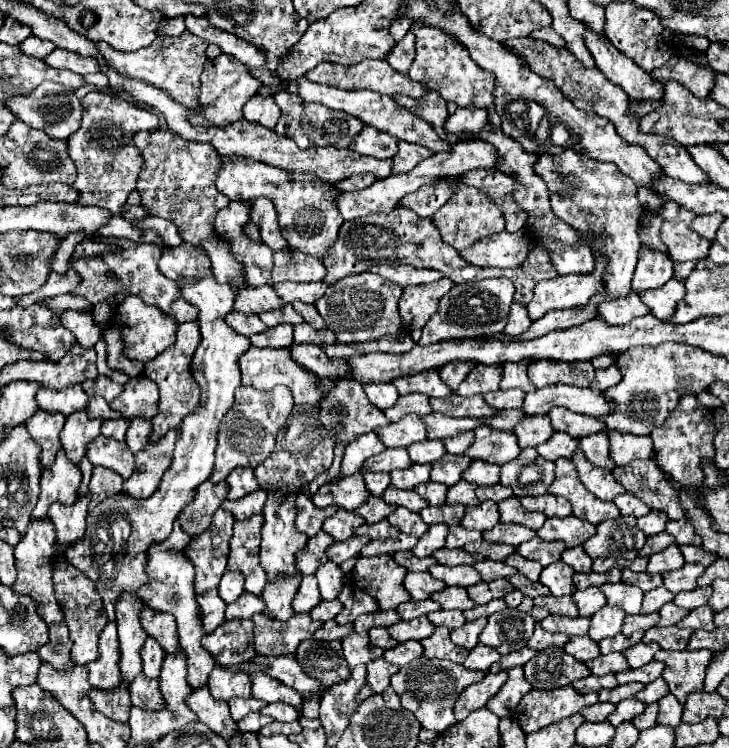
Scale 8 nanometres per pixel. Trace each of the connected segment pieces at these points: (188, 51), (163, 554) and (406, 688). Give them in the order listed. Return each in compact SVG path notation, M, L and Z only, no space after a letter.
M184 32L178 38L172 36L158 36L156 42L152 42L152 46L148 48L140 48L136 52L118 52L112 50L112 46L100 42L96 44L100 54L104 56L106 64L110 64L112 68L116 68L120 74L130 76L130 78L138 78L144 82L150 82L154 86L160 86L162 90L166 90L176 102L182 102L188 108L196 108L198 104L198 94L200 94L200 74L204 70L206 64L206 42L202 38L196 38L194 34Z
M176 520L172 534L164 542L154 544L148 550L146 572L150 576L150 584L140 588L138 594L142 602L146 602L148 606L154 606L156 610L162 610L162 612L170 612L176 618L178 640L180 640L180 646L184 646L184 652L188 656L188 682L192 688L198 688L208 682L208 674L216 664L214 664L214 658L200 644L200 638L204 636L204 628L200 626L200 606L196 606L196 592L192 590L192 582L194 582L192 562L188 562L184 554L188 542L190 542L190 536L180 528Z
M416 658L416 662L410 662L408 666L402 666L392 676L392 688L400 696L402 706L412 712L422 728L444 732L448 726L456 724L454 718L454 702L462 694L462 690L470 684L476 684L484 678L484 672L472 672L466 670L462 664L450 662L450 660L428 660L428 658Z

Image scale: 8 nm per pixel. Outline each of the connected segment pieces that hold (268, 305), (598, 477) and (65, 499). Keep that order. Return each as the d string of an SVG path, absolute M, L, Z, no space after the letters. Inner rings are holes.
M270 284L260 288L240 288L234 298L234 310L236 312L248 312L248 314L262 314L266 310L282 308L284 302L278 298L274 288Z
M580 450L574 452L572 462L576 466L578 478L580 482L592 492L596 494L600 500L614 500L618 494L624 494L624 486L616 484L616 480L612 478L612 474L608 470L600 470L598 466L592 466L584 454L580 454Z
M60 452L56 456L54 466L42 470L40 498L36 508L32 510L32 518L36 520L46 518L46 512L54 502L72 506L72 502L76 502L76 490L80 486L80 480L82 480L80 468L74 462L70 462L64 452Z

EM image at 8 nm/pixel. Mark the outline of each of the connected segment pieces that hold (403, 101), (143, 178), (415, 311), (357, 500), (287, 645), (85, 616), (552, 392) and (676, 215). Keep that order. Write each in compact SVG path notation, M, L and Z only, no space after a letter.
M430 90L430 94L424 94L424 98L410 98L410 96L400 96L400 94L396 94L392 98L398 106L404 106L408 112L426 120L436 130L436 134L440 134L440 138L444 142L448 142L448 144L464 142L460 136L448 134L444 130L444 122L448 120L448 110L446 110L446 100L438 92Z
M162 128L138 132L134 144L144 158L136 188L140 192L142 206L148 210L148 214L170 220L178 226L182 240L204 248L212 260L214 276L218 282L228 284L230 280L242 276L242 266L230 256L228 244L214 234L212 226L216 212L230 204L230 200L216 190L216 174L222 166L218 152L208 144L182 140L178 134L172 134L170 130Z
M440 278L432 284L422 286L408 286L402 292L400 298L400 316L404 320L404 326L410 330L426 326L430 316L438 310L440 298L452 288L454 284L448 278Z
M360 472L354 474L352 478L342 478L340 482L334 482L334 484L324 484L312 496L312 500L318 508L326 508L326 506L336 504L344 510L356 510L368 498L370 498L370 494L366 490L366 484L364 484Z
M254 614L254 644L260 656L286 656L294 654L302 640L312 638L312 634L322 626L310 618L310 614L292 614L288 622L276 622L266 614Z
M62 552L56 556L56 566L54 566L54 590L56 590L56 598L64 610L64 618L70 630L70 638L74 642L72 646L72 662L76 664L88 664L98 660L98 638L100 632L104 630L104 626L108 624L108 618L104 614L100 596L94 588L94 582L86 576L80 574L80 570L76 570L70 562L64 562Z
M546 386L540 390L534 390L526 394L522 410L526 414L546 414L548 410L562 406L574 412L600 416L600 414L612 414L612 406L608 406L608 400L602 392L592 388L576 388L576 386Z
M664 198L664 206L658 210L658 214L664 218L660 236L672 262L700 260L708 256L712 242L700 238L700 234L692 230L690 222L694 214L690 210L684 210L680 204Z

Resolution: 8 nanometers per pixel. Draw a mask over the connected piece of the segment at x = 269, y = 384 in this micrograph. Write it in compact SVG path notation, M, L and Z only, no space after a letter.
M250 346L242 356L240 356L240 370L242 370L242 384L254 386L258 390L272 390L274 386L282 384L290 388L294 402L296 404L316 404L320 400L320 388L318 388L318 378L298 366L296 362L290 360L290 352L286 348L276 350L276 348L256 348Z

